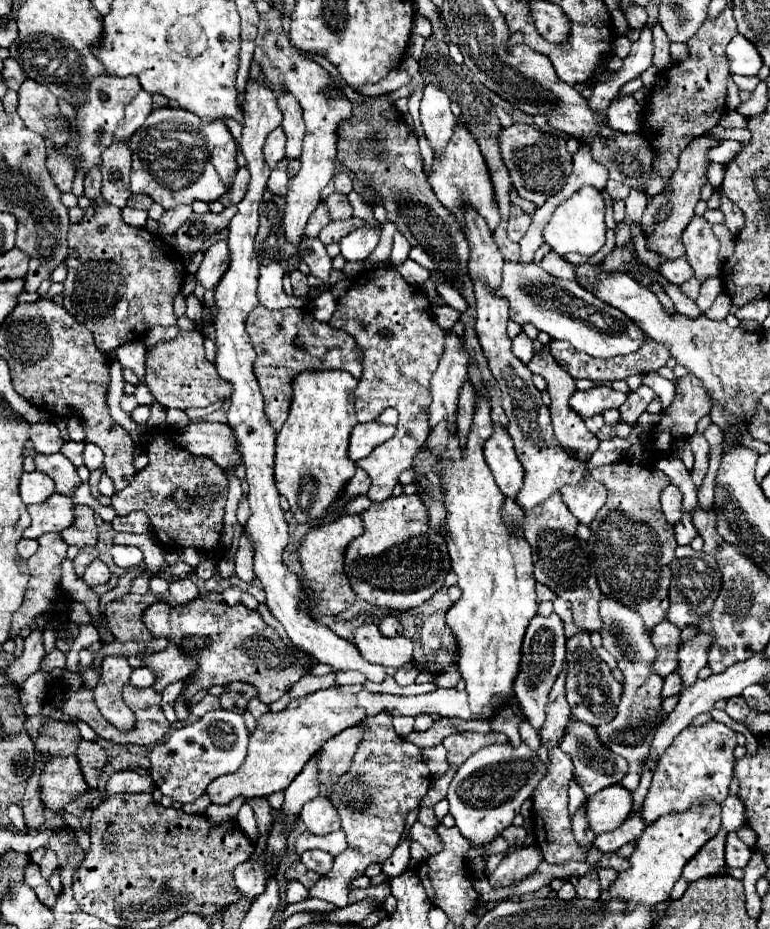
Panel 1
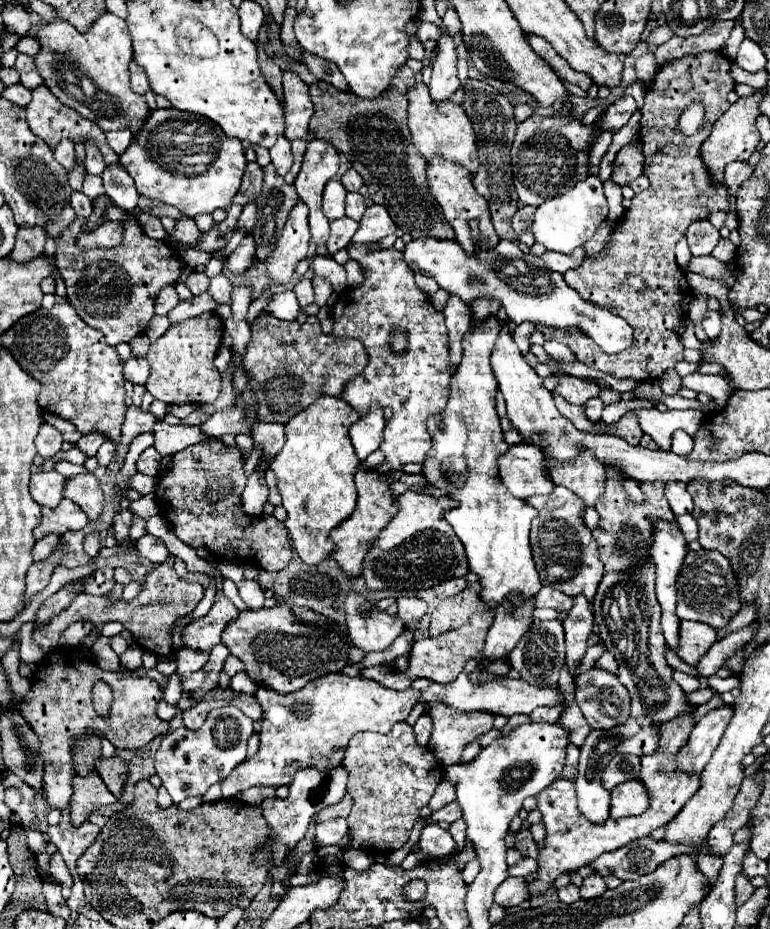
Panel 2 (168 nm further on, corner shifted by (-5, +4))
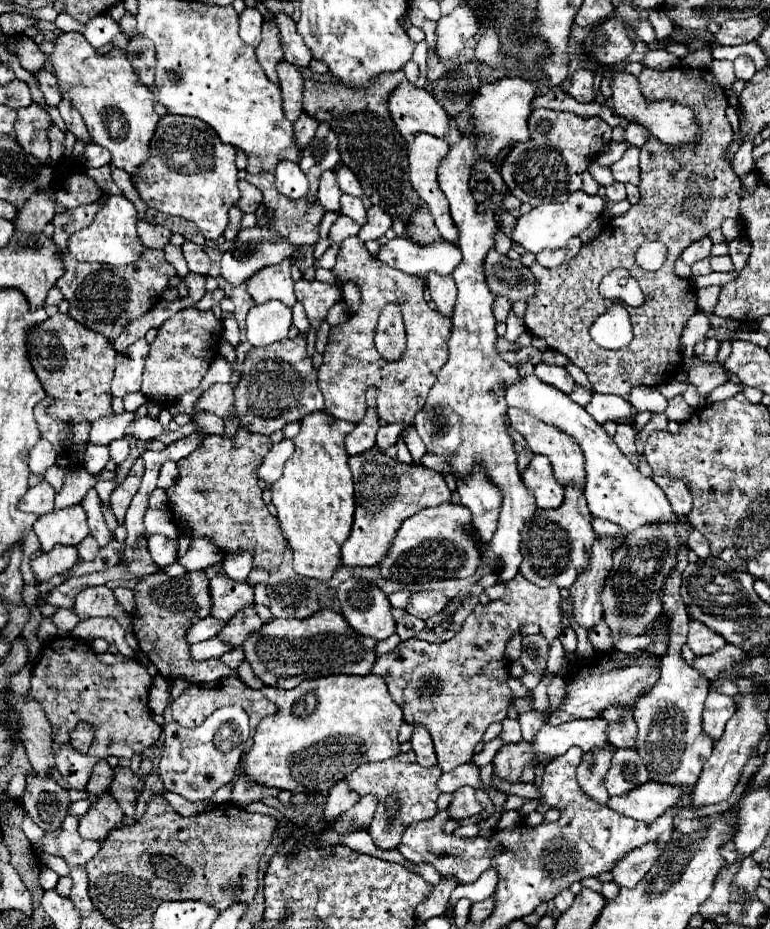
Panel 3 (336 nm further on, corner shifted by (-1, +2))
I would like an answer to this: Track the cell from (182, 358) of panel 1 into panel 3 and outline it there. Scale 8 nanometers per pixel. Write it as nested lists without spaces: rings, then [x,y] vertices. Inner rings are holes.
[[[186,307],[168,321],[164,321],[158,327],[154,343],[150,343],[150,353],[142,373],[142,393],[150,401],[168,407],[172,401],[176,401],[178,395],[198,387],[198,383],[210,369],[210,363],[218,355],[220,337],[222,337],[222,321],[216,319],[210,309],[200,311],[196,307]]]

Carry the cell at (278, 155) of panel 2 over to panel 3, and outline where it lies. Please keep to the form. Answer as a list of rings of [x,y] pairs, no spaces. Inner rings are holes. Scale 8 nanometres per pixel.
[[[282,161],[276,169],[276,189],[286,195],[288,199],[302,199],[308,193],[308,179],[298,167],[298,163],[292,161]]]

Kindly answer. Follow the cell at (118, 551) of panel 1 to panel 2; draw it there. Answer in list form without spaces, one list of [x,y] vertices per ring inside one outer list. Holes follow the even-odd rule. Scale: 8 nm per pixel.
[[[144,535],[142,539],[138,539],[136,545],[134,545],[134,549],[136,549],[136,553],[140,557],[144,557],[144,559],[148,559],[152,563],[164,563],[170,557],[164,541],[156,539],[152,535]]]

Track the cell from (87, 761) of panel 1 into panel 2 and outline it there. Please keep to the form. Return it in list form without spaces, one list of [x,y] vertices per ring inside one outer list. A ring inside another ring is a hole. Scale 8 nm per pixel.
[[[114,755],[112,759],[104,759],[100,757],[96,761],[96,771],[102,777],[102,781],[106,783],[106,787],[110,789],[110,793],[114,797],[122,797],[122,787],[128,775],[128,767],[124,763],[124,759],[120,759],[118,755]]]

